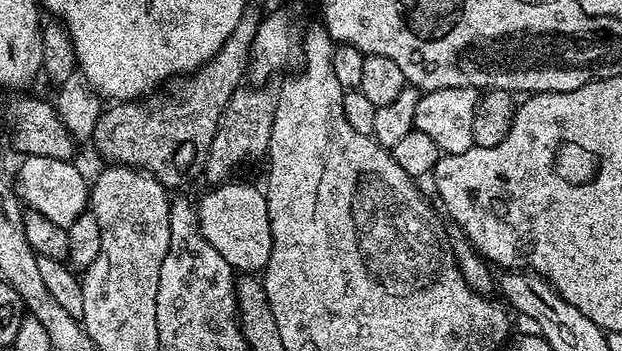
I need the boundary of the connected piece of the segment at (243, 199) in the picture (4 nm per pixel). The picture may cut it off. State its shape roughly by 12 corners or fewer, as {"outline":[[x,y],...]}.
{"outline":[[228,180],[198,199],[199,231],[236,272],[271,255],[267,196]]}

